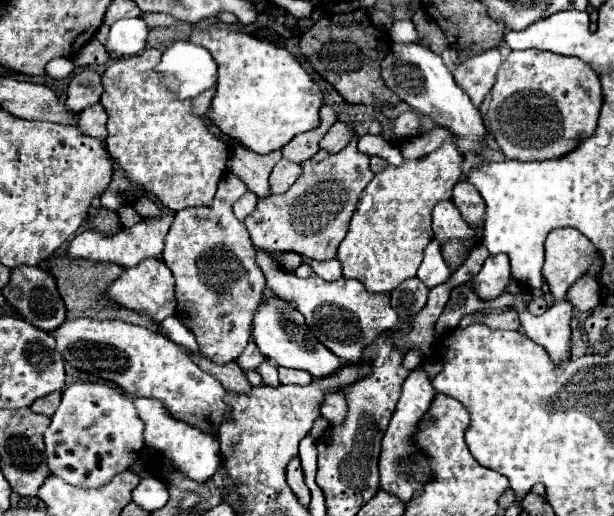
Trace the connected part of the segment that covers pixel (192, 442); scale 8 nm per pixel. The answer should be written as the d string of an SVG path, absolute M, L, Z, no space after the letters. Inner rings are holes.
M134 398L140 418L146 424L144 438L146 446L154 449L159 454L152 462L160 474L166 475L170 468L178 468L184 476L188 476L194 482L206 482L214 476L214 472L220 466L220 446L218 438L214 434L204 434L202 430L196 430L194 426L174 420L170 412L166 412L166 406L160 400L150 398Z

